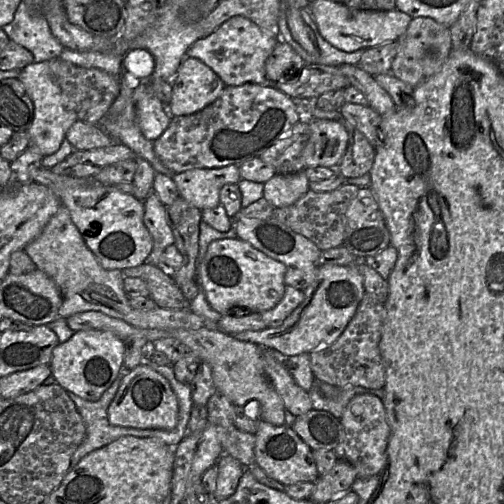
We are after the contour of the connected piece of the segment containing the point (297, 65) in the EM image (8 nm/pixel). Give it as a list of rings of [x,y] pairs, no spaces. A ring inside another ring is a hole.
[[[279,40],[266,61],[267,82],[282,82],[290,74],[300,71],[306,64],[286,42]]]

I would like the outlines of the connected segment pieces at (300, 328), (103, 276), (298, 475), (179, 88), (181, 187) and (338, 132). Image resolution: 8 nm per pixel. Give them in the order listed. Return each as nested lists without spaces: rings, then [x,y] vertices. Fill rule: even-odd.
[[[319,265],[314,281],[303,291],[302,303],[275,328],[265,328],[261,331],[244,331],[233,336],[244,342],[254,343],[263,349],[277,350],[283,355],[294,356],[299,354],[310,354],[323,350],[332,345],[342,334],[349,321],[354,316],[356,309],[364,296],[363,277],[354,266]]]
[[[61,204],[41,234],[24,247],[36,267],[56,283],[62,296],[59,315],[68,318],[76,313],[98,311],[128,324],[145,329],[219,330],[215,323],[193,313],[190,309],[136,310],[129,305],[124,291],[124,276],[121,270],[107,270],[101,266],[87,247],[81,233],[72,221],[68,208]]]
[[[259,419],[255,433],[256,464],[271,478],[284,486],[301,482],[316,482],[319,478],[318,469],[312,449],[296,434],[291,426],[275,426]]]
[[[186,56],[172,84],[170,106],[173,116],[194,114],[213,103],[226,84],[203,61]]]
[[[238,165],[219,168],[196,168],[175,173],[172,177],[179,194],[200,210],[220,204],[220,189],[225,184],[238,184],[241,180]]]
[[[308,119],[309,139],[302,151],[304,168],[336,168],[348,146],[349,135],[341,120]]]

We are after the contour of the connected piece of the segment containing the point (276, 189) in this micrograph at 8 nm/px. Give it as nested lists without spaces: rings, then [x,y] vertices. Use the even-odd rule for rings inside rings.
[[[304,171],[276,174],[264,183],[263,198],[274,208],[294,204],[309,191],[310,180]]]

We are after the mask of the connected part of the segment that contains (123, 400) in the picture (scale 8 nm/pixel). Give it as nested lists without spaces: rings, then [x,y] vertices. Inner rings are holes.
[[[145,363],[130,370],[123,377],[108,407],[108,419],[112,425],[135,429],[172,430],[177,426],[178,413],[178,401],[170,383]]]

